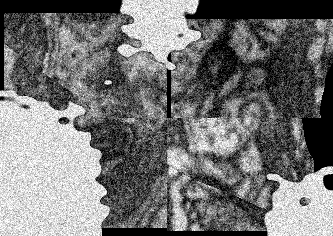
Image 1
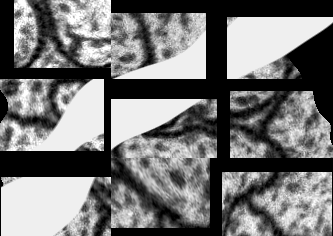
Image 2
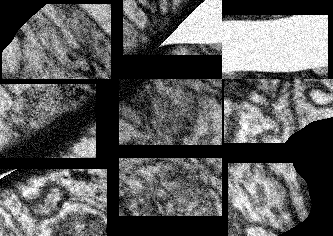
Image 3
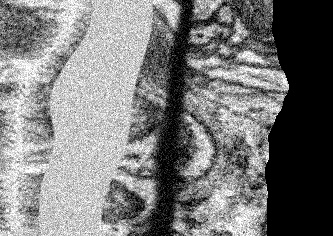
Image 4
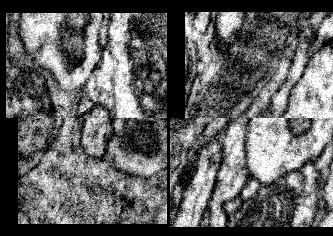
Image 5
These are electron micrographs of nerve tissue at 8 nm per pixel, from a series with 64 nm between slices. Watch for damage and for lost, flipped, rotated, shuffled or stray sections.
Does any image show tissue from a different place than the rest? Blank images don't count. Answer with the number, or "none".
2

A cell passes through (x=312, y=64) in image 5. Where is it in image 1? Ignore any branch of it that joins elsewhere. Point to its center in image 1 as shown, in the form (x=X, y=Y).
(x=222, y=132)

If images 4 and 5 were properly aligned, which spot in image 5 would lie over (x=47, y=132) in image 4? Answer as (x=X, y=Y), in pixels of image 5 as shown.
(x=134, y=59)

